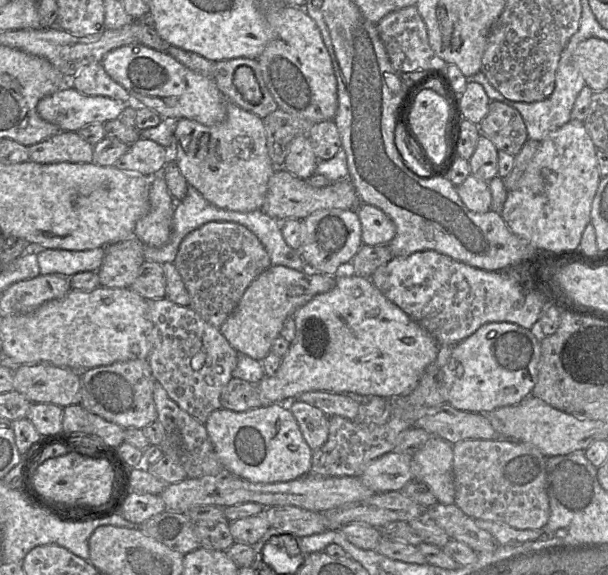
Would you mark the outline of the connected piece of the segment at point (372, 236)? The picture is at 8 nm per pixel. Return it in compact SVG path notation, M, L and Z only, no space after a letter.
M360 203L354 210L356 210L361 223L361 237L364 245L388 245L395 237L395 224L379 208Z

